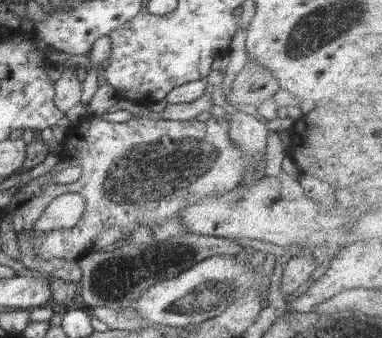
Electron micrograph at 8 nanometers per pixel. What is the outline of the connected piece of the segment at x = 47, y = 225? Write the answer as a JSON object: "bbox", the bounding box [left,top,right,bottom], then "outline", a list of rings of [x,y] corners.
{"bbox":[35,193,86,235],"outline":[[[63,193],[54,198],[35,221],[35,235],[57,229],[73,228],[86,211],[86,200],[80,193]]]}

